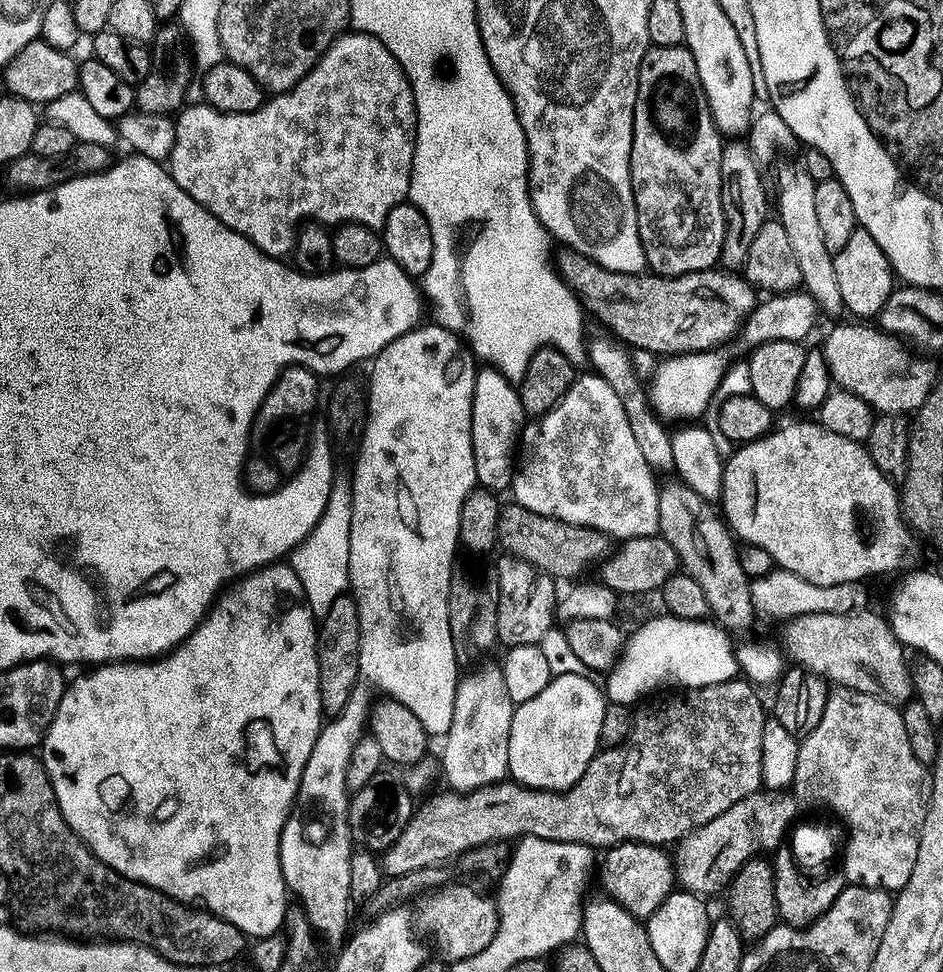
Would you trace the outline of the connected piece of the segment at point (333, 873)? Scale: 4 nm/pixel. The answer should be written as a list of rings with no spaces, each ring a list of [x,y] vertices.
[[[321,732],[314,753],[303,771],[296,803],[292,806],[280,839],[280,865],[289,891],[305,908],[313,929],[322,938],[324,936],[328,941],[341,945],[349,935],[352,909],[351,860],[354,841],[349,830],[352,796],[348,791],[349,755],[329,752],[334,744],[334,736],[330,732]]]

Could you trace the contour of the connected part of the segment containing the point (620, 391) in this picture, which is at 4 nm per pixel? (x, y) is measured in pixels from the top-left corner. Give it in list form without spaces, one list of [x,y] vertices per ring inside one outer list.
[[[615,338],[608,340],[591,341],[588,344],[588,360],[593,364],[595,375],[600,376],[622,398],[626,414],[630,418],[630,430],[634,430],[634,439],[638,441],[638,447],[642,449],[643,457],[651,466],[652,471],[657,474],[669,472],[675,473],[676,463],[674,462],[674,446],[672,445],[672,436],[667,432],[665,421],[661,420],[655,412],[652,411],[652,402],[649,389],[640,381],[640,376],[636,373],[636,368],[632,365],[633,353],[629,351],[624,344]]]

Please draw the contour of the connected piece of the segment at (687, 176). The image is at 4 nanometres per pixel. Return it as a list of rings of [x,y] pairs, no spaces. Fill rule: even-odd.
[[[649,48],[642,62],[640,85],[638,86],[638,102],[634,114],[634,146],[632,147],[632,185],[638,210],[638,230],[642,234],[642,242],[646,250],[649,269],[657,276],[685,276],[695,272],[713,271],[721,263],[723,243],[726,242],[727,220],[723,213],[722,196],[722,158],[726,140],[720,135],[708,105],[708,99],[702,86],[702,78],[698,78],[698,62],[694,62],[694,54],[687,48]]]

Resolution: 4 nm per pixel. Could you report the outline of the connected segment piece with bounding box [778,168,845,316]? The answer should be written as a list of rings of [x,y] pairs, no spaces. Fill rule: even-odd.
[[[784,168],[780,172],[780,213],[778,219],[785,227],[786,235],[794,246],[798,266],[801,267],[803,291],[813,296],[825,313],[836,316],[845,311],[842,302],[842,290],[838,287],[836,257],[826,250],[826,241],[822,239],[822,229],[818,223],[818,213],[814,203],[817,181],[811,180],[804,172],[796,168]]]

